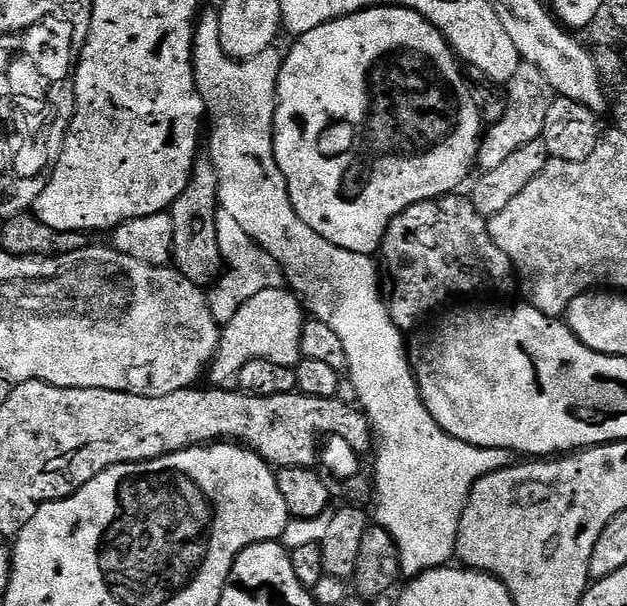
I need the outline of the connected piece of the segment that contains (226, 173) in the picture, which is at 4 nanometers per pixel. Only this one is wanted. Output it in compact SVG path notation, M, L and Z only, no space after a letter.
M216 17L198 21L195 26L193 36L193 78L197 82L197 91L201 93L201 99L207 104L207 114L213 118L213 135L208 135L207 146L209 142L208 157L213 163L213 167L217 169L217 201L227 212L231 212L231 216L235 216L235 220L239 220L239 224L243 224L245 231L256 240L257 244L264 248L265 252L273 257L277 265L281 267L288 285L292 287L298 295L304 296L306 299L314 298L317 302L329 306L329 315L327 321L329 325L335 328L335 332L341 340L343 340L343 348L345 349L345 357L347 359L347 374L353 377L353 386L357 389L357 398L360 409L364 412L374 433L380 437L379 446L377 448L377 462L375 464L374 479L374 503L377 502L377 518L376 523L384 527L392 536L397 544L397 554L400 557L400 570L406 579L417 577L425 570L433 570L437 566L446 565L457 553L457 537L459 536L459 524L461 517L465 511L465 505L469 499L469 493L473 491L473 485L483 476L487 476L496 470L502 470L508 466L514 465L515 454L512 450L504 450L503 448L483 448L482 446L472 446L463 440L459 440L455 436L451 436L443 428L439 428L439 424L431 416L431 412L427 412L425 401L421 398L421 390L417 387L417 375L414 367L411 365L411 358L405 355L405 342L403 332L393 322L393 316L387 302L381 299L381 286L377 283L377 266L373 263L374 259L368 254L356 254L350 250L339 248L335 244L331 244L327 240L323 240L323 236L319 236L319 232L312 230L307 224L303 224L303 220L295 212L295 208L291 204L291 196L287 188L287 180L283 176L283 172L279 168L279 164L275 160L275 152L273 151L273 113L277 107L277 77L281 71L282 59L272 58L272 53L266 52L255 56L254 58L246 58L238 60L230 55L225 49L224 42L221 41L221 33L219 32L219 21Z

